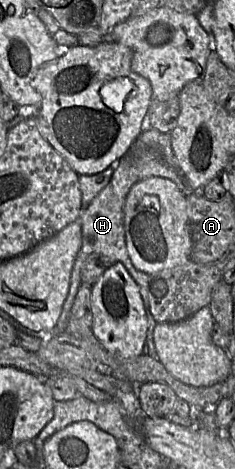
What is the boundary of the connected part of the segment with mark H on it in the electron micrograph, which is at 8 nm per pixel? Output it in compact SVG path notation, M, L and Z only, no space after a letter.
M149 128L142 132L127 155L116 163L113 176L108 185L93 199L86 209L82 210L79 216L82 226L82 245L74 262L68 296L64 302L56 327L52 330L53 335L59 333L66 321L68 312L70 313L71 303L79 283L79 275L81 275L82 267L87 259L86 256L92 253L99 253L106 257L110 261L110 264L116 262L122 263L138 284L148 320L146 336L148 355L157 359L153 339L155 319L151 314L149 305L149 275L134 267L128 254L124 229L124 204L131 187L139 180L152 176L168 178L174 181L187 197L191 194L190 190L192 188L179 170L178 161L172 148L171 134Z

